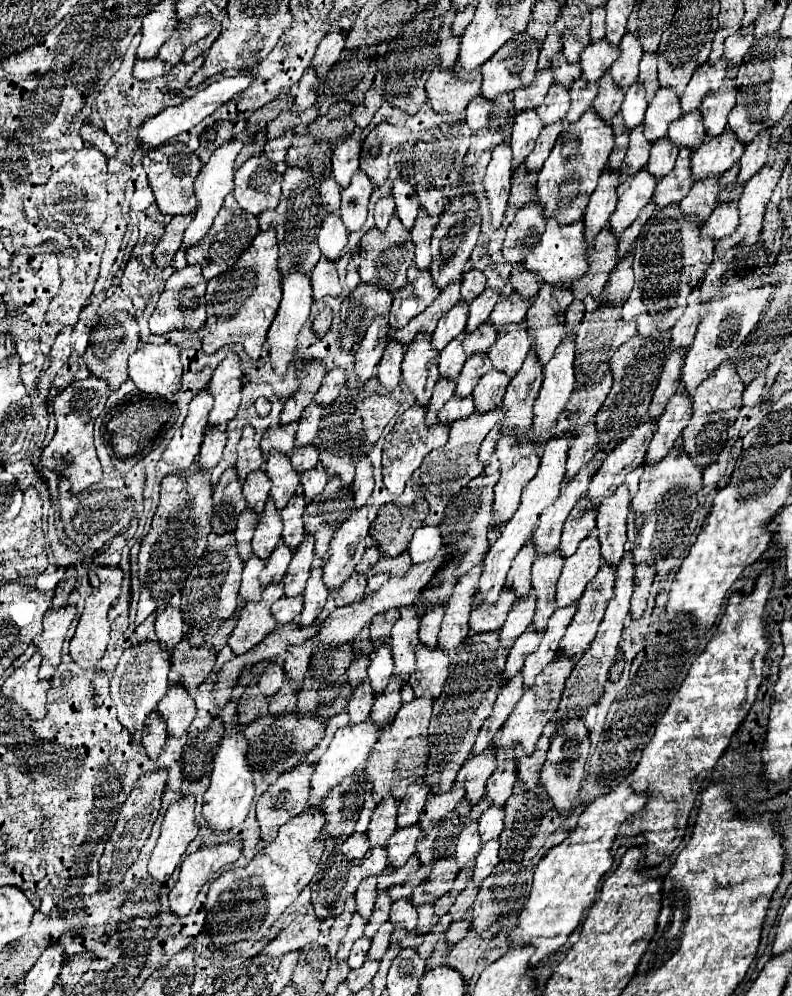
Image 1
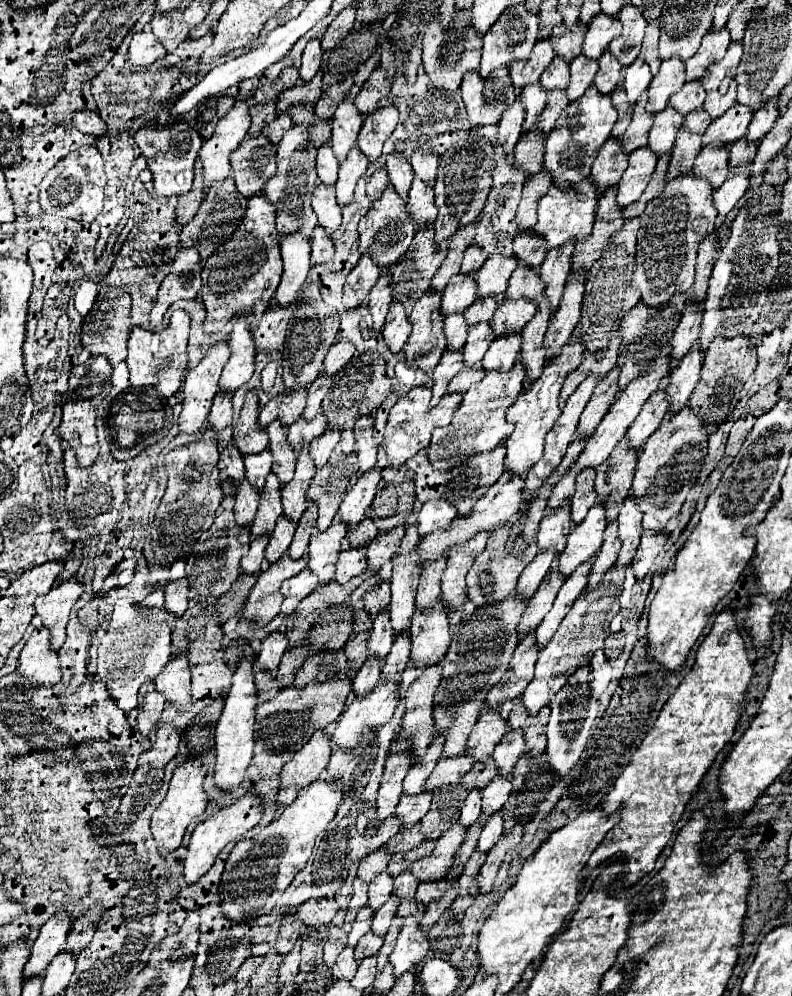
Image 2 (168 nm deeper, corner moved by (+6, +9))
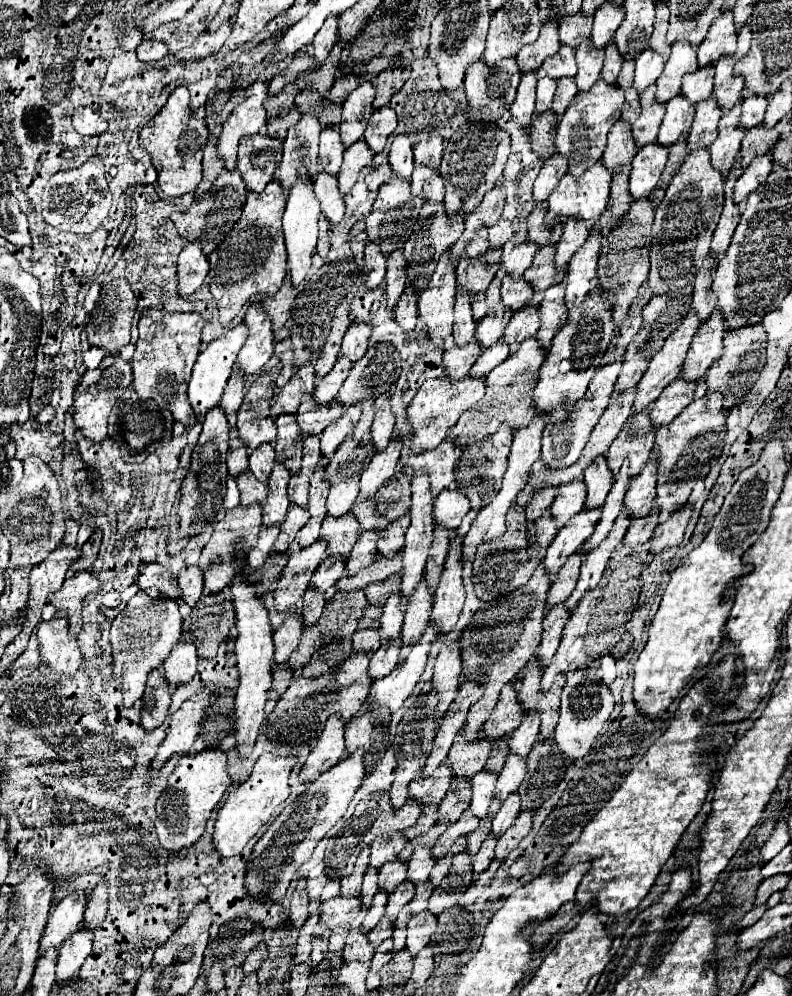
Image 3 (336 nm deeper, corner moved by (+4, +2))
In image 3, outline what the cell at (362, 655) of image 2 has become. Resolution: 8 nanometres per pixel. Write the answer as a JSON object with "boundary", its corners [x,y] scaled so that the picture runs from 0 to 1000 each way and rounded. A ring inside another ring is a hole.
{"boundary":[[[471,631],[452,632],[444,640],[448,655],[473,655],[481,649],[479,635]]]}

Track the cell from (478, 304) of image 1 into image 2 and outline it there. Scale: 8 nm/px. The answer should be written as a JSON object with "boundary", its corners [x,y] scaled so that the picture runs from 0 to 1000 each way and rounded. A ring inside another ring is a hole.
{"boundary":[[[624,254],[601,274],[601,284],[604,284],[604,298],[616,298],[616,296],[634,296],[639,292],[641,280],[646,272],[652,270],[652,260],[649,258],[636,258],[631,254]]]}

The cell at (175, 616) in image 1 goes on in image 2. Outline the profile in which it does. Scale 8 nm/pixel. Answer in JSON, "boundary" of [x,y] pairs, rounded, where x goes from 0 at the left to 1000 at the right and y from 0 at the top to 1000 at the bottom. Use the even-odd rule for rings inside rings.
{"boundary":[[[222,583],[212,585],[207,591],[207,611],[222,619],[230,619],[237,609],[237,585]]]}

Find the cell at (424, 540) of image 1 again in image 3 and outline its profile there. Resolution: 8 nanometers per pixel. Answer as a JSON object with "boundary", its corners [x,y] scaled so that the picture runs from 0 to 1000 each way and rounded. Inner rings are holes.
{"boundary":[[[563,492],[556,494],[548,504],[548,522],[551,526],[563,528],[566,532],[576,532],[583,524],[583,520],[591,516],[593,504],[583,494]]]}

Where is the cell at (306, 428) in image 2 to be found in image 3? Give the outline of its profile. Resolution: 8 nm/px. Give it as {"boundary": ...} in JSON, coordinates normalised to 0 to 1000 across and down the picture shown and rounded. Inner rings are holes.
{"boundary":[[[404,410],[396,414],[384,414],[384,416],[374,416],[376,418],[376,428],[381,430],[381,434],[402,438],[419,422],[429,420],[429,410]]]}

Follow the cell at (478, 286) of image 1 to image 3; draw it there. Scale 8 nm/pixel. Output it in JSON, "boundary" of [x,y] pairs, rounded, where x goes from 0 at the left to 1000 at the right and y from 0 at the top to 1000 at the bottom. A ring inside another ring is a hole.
{"boundary":[[[614,227],[598,235],[598,239],[591,243],[588,247],[588,257],[591,259],[606,259],[611,257],[611,253],[616,251],[616,233],[614,233]]]}

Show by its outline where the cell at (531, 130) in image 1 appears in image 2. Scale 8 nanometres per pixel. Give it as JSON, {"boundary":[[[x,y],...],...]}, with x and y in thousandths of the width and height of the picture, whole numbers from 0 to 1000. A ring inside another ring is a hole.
{"boundary":[[[667,85],[667,87],[659,89],[659,93],[657,93],[657,103],[659,103],[662,109],[664,109],[664,119],[662,119],[662,123],[659,123],[659,132],[662,132],[662,134],[669,132],[672,128],[677,128],[679,117],[682,117],[682,113],[684,113],[687,105],[689,105],[689,99],[692,99],[692,95],[684,93],[684,89],[679,89],[679,85]]]}

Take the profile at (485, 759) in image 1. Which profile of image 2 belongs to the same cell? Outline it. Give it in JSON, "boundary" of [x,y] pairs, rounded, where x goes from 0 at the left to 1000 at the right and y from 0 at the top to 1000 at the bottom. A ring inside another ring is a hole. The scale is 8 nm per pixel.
{"boundary":[[[611,712],[591,740],[588,758],[596,760],[601,766],[606,766],[609,762],[619,760],[619,756],[624,754],[629,744],[641,734],[644,734],[644,728],[631,720],[631,716],[626,712]]]}

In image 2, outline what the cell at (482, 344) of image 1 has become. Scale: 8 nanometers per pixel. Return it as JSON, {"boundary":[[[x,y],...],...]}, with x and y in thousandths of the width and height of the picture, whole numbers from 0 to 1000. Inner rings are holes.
{"boundary":[[[609,298],[609,302],[598,302],[588,312],[586,312],[586,320],[588,324],[596,328],[601,324],[619,324],[626,312],[628,303],[624,298]]]}

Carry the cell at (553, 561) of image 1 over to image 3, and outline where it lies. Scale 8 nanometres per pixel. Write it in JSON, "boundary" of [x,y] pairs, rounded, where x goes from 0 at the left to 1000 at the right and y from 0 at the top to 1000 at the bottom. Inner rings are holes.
{"boundary":[[[735,480],[710,486],[705,490],[705,496],[702,496],[697,508],[694,508],[702,528],[707,530],[717,522],[722,522],[722,518],[727,518],[737,510],[737,502],[740,502],[740,488],[737,488]]]}

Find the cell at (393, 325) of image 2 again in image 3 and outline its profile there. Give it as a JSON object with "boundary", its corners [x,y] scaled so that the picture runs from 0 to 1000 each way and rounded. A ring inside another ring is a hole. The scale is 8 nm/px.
{"boundary":[[[513,287],[510,295],[505,297],[503,305],[500,305],[500,323],[505,327],[510,327],[515,333],[525,327],[525,319],[528,319],[528,309],[525,309],[525,303],[528,303],[528,295],[525,295],[525,289],[523,287]]]}

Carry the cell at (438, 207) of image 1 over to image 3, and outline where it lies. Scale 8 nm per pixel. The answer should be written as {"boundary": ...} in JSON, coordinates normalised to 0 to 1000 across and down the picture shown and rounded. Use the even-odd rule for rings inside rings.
{"boundary":[[[545,135],[538,141],[530,141],[523,147],[523,161],[525,165],[543,165],[543,169],[553,169],[556,167],[556,159],[558,159],[558,137],[556,135]]]}

